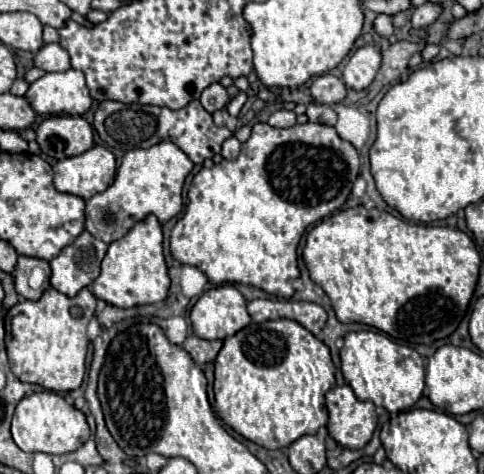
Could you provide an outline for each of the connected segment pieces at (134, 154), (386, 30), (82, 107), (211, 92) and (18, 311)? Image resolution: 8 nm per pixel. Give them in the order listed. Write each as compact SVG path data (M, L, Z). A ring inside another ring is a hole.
M160 142L146 150L126 152L114 184L86 202L86 230L94 238L112 244L148 214L154 214L160 222L168 222L182 210L182 186L192 168L194 162L190 162L174 142Z
M378 14L378 18L374 20L374 28L380 36L390 36L392 34L392 16Z
M74 68L44 74L28 88L24 96L38 114L82 116L92 106L86 78Z
M210 84L202 92L202 98L200 98L204 110L208 110L208 112L216 112L216 110L224 108L228 104L228 100L230 100L230 96L228 96L226 88L220 86L220 84Z
M48 288L40 300L22 300L12 306L6 314L6 350L14 376L54 392L80 388L86 374L86 326L94 312L96 296L88 288L80 290L76 298L68 298L54 288Z

